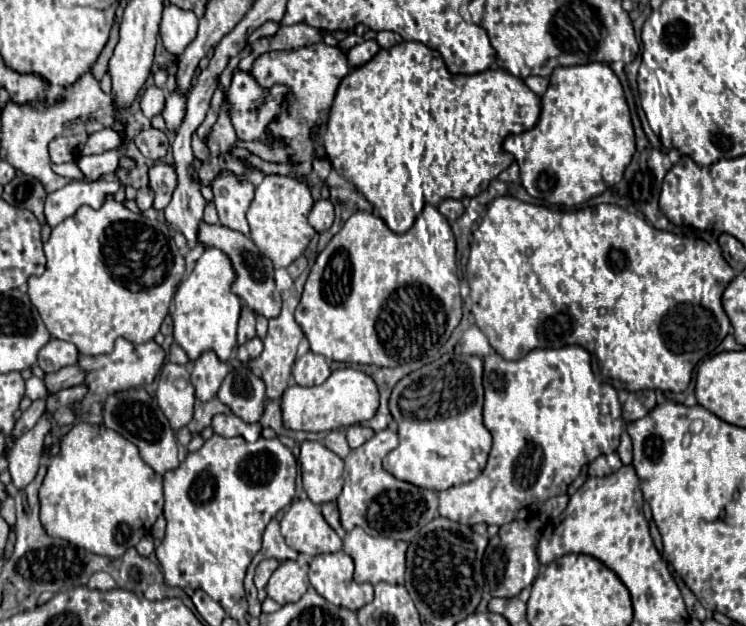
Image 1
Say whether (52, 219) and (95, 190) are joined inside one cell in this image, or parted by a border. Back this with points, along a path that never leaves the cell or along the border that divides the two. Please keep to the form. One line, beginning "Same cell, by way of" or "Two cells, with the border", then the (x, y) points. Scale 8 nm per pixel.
Same cell, by way of (63, 210), (90, 197)

